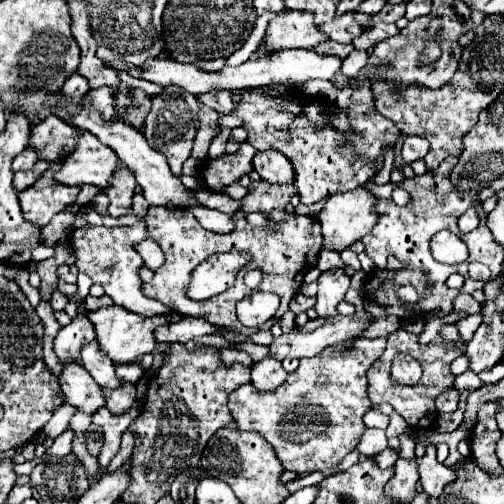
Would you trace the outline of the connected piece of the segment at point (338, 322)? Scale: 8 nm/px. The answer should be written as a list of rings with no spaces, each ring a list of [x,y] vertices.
[[[359,307],[357,313],[351,315],[351,317],[335,315],[335,317],[319,317],[319,319],[307,321],[307,325],[303,325],[301,329],[293,329],[291,333],[287,333],[287,335],[283,333],[281,337],[273,339],[273,343],[269,345],[271,347],[271,357],[275,357],[279,361],[283,361],[285,357],[295,357],[295,359],[315,357],[329,345],[337,345],[337,343],[343,343],[343,341],[359,337],[371,323],[373,323],[373,315],[369,311],[365,311],[363,307]]]

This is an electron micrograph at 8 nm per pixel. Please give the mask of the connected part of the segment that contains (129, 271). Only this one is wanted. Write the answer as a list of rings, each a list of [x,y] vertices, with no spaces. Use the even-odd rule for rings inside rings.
[[[139,217],[135,225],[131,227],[105,227],[105,225],[87,225],[83,229],[73,229],[69,243],[73,249],[73,255],[77,257],[75,265],[79,271],[83,271],[85,275],[89,275],[93,279],[93,283],[99,283],[105,293],[113,299],[113,303],[145,315],[145,317],[153,317],[153,315],[171,315],[171,311],[159,303],[153,301],[149,297],[143,295],[141,291],[141,277],[139,277],[139,269],[143,267],[143,259],[137,253],[135,245],[139,245],[141,241],[147,239],[147,223],[145,217]]]

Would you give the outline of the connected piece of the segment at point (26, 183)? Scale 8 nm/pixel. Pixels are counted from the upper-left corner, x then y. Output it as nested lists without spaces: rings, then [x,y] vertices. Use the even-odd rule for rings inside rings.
[[[37,161],[33,169],[15,173],[15,177],[13,177],[13,187],[15,187],[15,191],[17,191],[17,193],[21,193],[23,189],[31,187],[31,185],[41,177],[41,173],[43,173],[47,167],[49,167],[49,163],[47,163],[47,161]]]

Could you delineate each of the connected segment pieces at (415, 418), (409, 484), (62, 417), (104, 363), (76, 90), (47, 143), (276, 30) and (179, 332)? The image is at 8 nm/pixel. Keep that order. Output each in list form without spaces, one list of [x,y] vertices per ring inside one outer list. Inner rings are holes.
[[[403,327],[397,329],[395,333],[391,333],[387,337],[387,349],[385,349],[385,353],[367,371],[367,379],[369,379],[369,399],[371,399],[371,403],[373,405],[391,403],[397,409],[397,413],[413,429],[431,427],[433,421],[435,421],[435,417],[437,417],[437,413],[435,413],[435,397],[455,383],[455,377],[451,373],[451,363],[453,363],[453,359],[457,359],[463,353],[465,353],[465,345],[461,345],[459,341],[419,345],[417,339],[411,333],[405,333]],[[395,353],[407,353],[413,359],[419,361],[419,365],[423,369],[423,377],[421,377],[421,381],[417,385],[399,385],[399,383],[395,383],[391,379],[391,359],[393,359]]]
[[[417,457],[413,459],[397,459],[395,475],[387,481],[387,493],[393,501],[411,501],[415,495],[415,485],[419,481]]]
[[[59,405],[59,409],[55,411],[55,415],[49,419],[49,423],[45,425],[45,433],[51,437],[58,437],[68,427],[69,421],[75,415],[75,409],[71,409],[71,405]]]
[[[89,341],[87,345],[83,345],[81,363],[83,363],[83,367],[91,373],[91,377],[101,387],[113,389],[113,387],[119,387],[121,385],[121,381],[115,375],[113,361],[107,359],[107,353],[99,353],[99,343],[97,341]]]
[[[73,73],[71,77],[67,77],[67,81],[65,81],[65,85],[63,85],[63,93],[69,95],[73,101],[82,99],[89,90],[88,80],[79,75],[79,73]]]
[[[49,115],[33,127],[29,145],[41,153],[41,159],[57,161],[71,153],[75,141],[79,141],[79,135],[81,131],[77,131],[73,125],[61,121],[55,115]]]
[[[289,11],[287,15],[271,19],[265,35],[267,49],[309,49],[327,41],[327,33],[323,33],[313,21],[315,15],[307,11]]]
[[[183,317],[175,323],[169,323],[165,327],[155,329],[155,337],[159,343],[169,343],[169,341],[187,343],[191,339],[197,339],[203,335],[213,335],[217,331],[219,331],[219,327],[211,325],[209,321],[203,321],[199,317]]]

